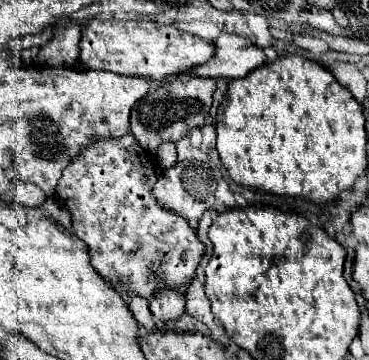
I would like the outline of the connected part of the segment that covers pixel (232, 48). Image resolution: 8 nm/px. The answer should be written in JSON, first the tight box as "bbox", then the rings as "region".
{"bbox":[185,33,269,79],"region":[[[221,33],[219,39],[215,41],[215,47],[217,47],[217,55],[211,61],[207,61],[207,65],[201,65],[199,69],[185,73],[185,77],[197,75],[197,77],[211,77],[211,79],[217,77],[237,79],[237,77],[245,77],[255,67],[269,63],[265,51],[257,47],[251,39],[245,39],[241,35]]]}

